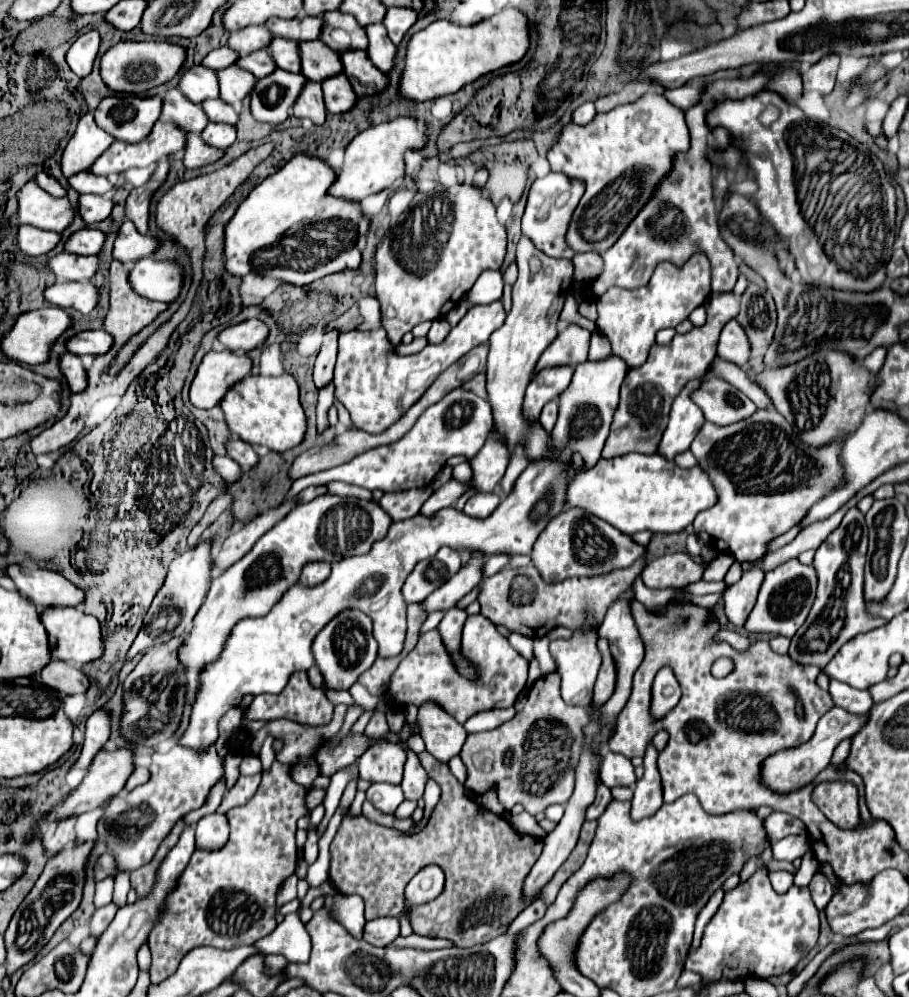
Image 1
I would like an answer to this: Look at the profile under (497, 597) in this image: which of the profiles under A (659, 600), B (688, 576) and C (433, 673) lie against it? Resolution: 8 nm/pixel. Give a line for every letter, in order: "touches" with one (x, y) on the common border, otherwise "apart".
A: touches (634, 580)
B: touches (645, 566)
C: touches (488, 619)

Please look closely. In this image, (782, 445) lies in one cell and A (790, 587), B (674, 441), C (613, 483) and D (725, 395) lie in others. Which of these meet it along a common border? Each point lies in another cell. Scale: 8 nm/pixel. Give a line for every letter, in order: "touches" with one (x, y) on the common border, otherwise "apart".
A: touches (755, 601)
B: touches (696, 434)
C: touches (713, 486)
D: touches (730, 424)

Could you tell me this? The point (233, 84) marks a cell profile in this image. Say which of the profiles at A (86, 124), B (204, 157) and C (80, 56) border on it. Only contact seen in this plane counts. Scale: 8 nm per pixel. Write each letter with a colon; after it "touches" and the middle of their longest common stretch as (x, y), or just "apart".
A: apart
B: apart
C: apart

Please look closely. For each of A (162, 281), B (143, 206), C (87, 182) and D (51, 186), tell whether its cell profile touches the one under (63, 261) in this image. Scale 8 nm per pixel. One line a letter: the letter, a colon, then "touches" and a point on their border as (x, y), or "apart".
A: apart
B: apart
C: apart
D: apart

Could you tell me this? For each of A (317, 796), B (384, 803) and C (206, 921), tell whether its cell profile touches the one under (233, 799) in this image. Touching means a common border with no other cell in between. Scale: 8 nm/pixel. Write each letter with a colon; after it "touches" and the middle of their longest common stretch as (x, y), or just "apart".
A: apart
B: apart
C: touches (250, 798)

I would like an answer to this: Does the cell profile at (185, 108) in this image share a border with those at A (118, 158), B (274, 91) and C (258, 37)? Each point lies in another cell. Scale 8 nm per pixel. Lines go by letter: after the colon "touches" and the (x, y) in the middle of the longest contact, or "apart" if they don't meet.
A: touches (175, 124)
B: apart
C: apart

